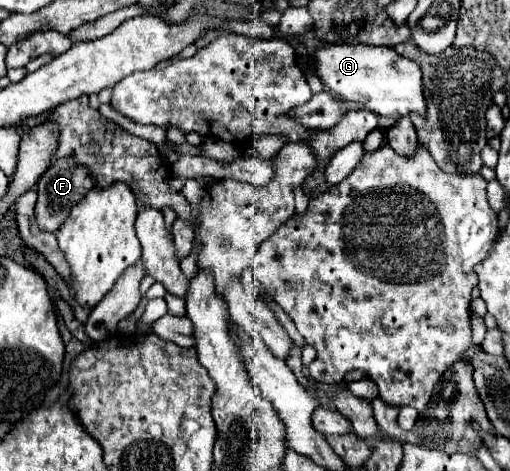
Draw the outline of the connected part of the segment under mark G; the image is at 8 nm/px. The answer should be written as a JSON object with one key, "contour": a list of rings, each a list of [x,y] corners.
{"contour":[[[327,45],[313,53],[307,61],[309,69],[321,79],[337,99],[357,103],[381,117],[409,117],[409,113],[425,115],[425,99],[419,65],[401,57],[391,47],[375,45]]]}

